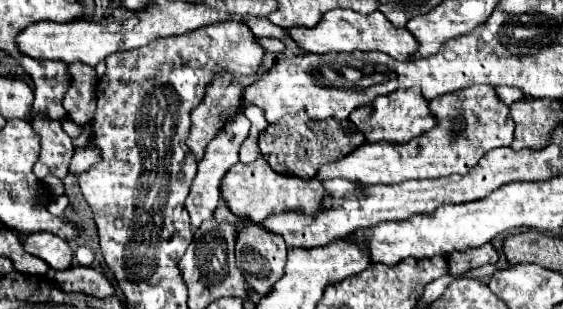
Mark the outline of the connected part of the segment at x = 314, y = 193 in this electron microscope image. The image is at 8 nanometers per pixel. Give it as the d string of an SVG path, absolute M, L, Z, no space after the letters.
M260 156L250 164L238 162L232 166L220 184L222 198L226 200L228 210L236 218L250 218L252 222L266 220L270 214L298 210L298 212L318 212L324 196L324 188L320 180L302 180L296 176L282 176L270 168L270 164Z

